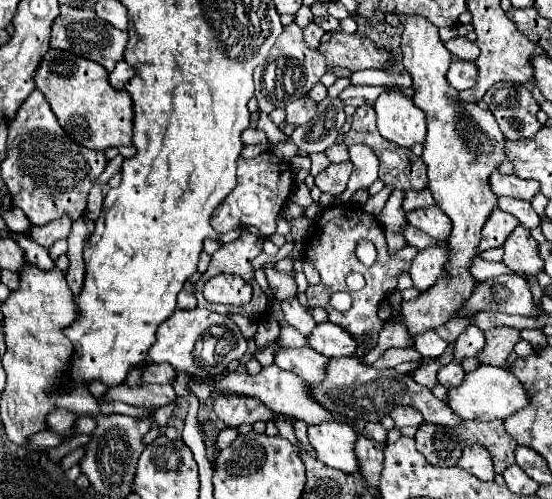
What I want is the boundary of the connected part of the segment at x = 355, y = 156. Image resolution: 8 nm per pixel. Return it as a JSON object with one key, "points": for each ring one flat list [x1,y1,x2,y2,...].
{"points":[[361,143,351,145,349,159,353,163,353,173,347,183,347,189,337,197,337,203,349,203,351,195,357,189,367,189,377,179,377,173,379,173,379,159,373,153,373,149,367,145,361,145]]}

